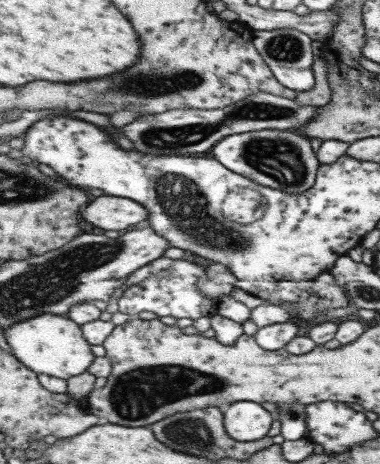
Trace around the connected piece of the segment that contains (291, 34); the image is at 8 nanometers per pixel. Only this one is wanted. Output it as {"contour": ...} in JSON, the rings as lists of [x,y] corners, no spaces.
{"contour":[[[273,29],[272,31],[254,31],[253,43],[259,55],[265,60],[275,79],[296,92],[307,91],[315,85],[312,70],[314,61],[313,41],[309,35],[297,29]]]}

